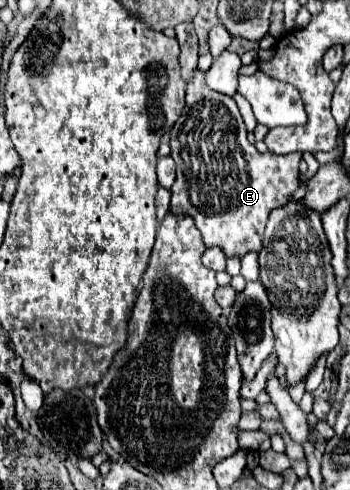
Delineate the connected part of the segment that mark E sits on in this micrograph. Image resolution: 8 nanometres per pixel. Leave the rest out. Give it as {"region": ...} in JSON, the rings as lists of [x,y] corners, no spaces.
{"region":[[[195,69],[191,81],[187,81],[187,103],[171,129],[171,157],[177,163],[177,179],[171,187],[171,213],[193,217],[195,227],[203,235],[205,247],[219,247],[227,259],[241,259],[249,251],[259,251],[271,209],[285,205],[287,197],[297,191],[301,153],[259,153],[255,145],[247,141],[247,129],[235,101],[211,91],[205,85],[205,73],[201,69]]]}

